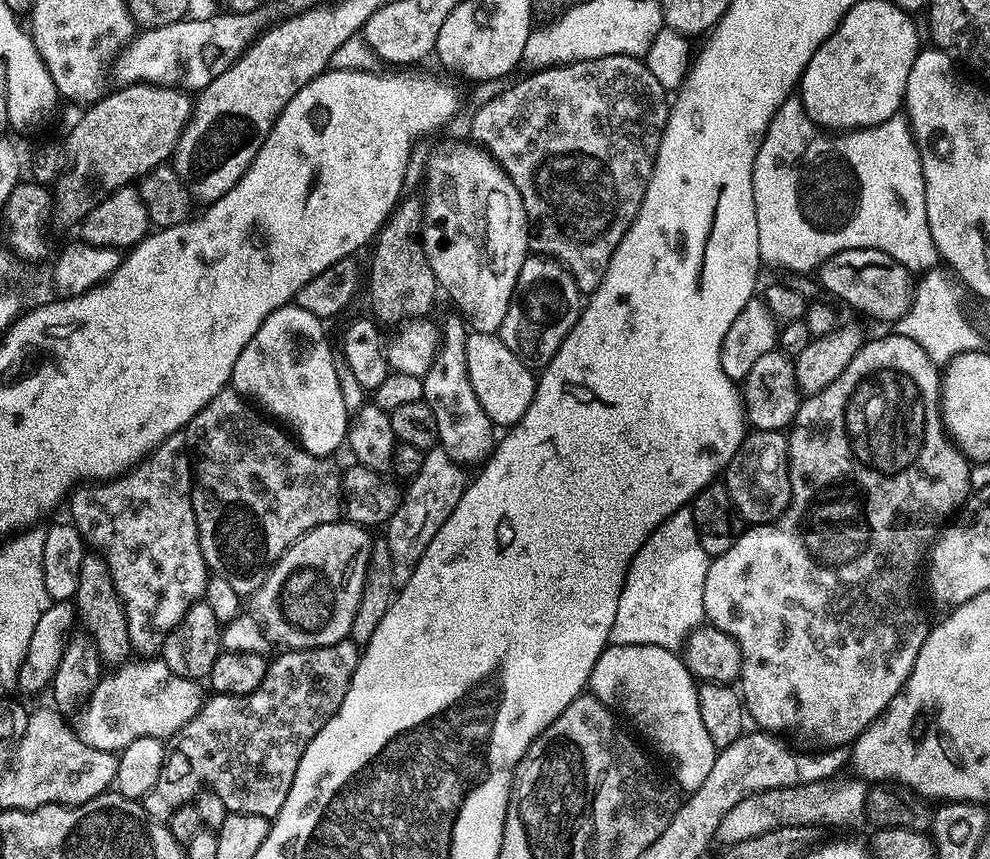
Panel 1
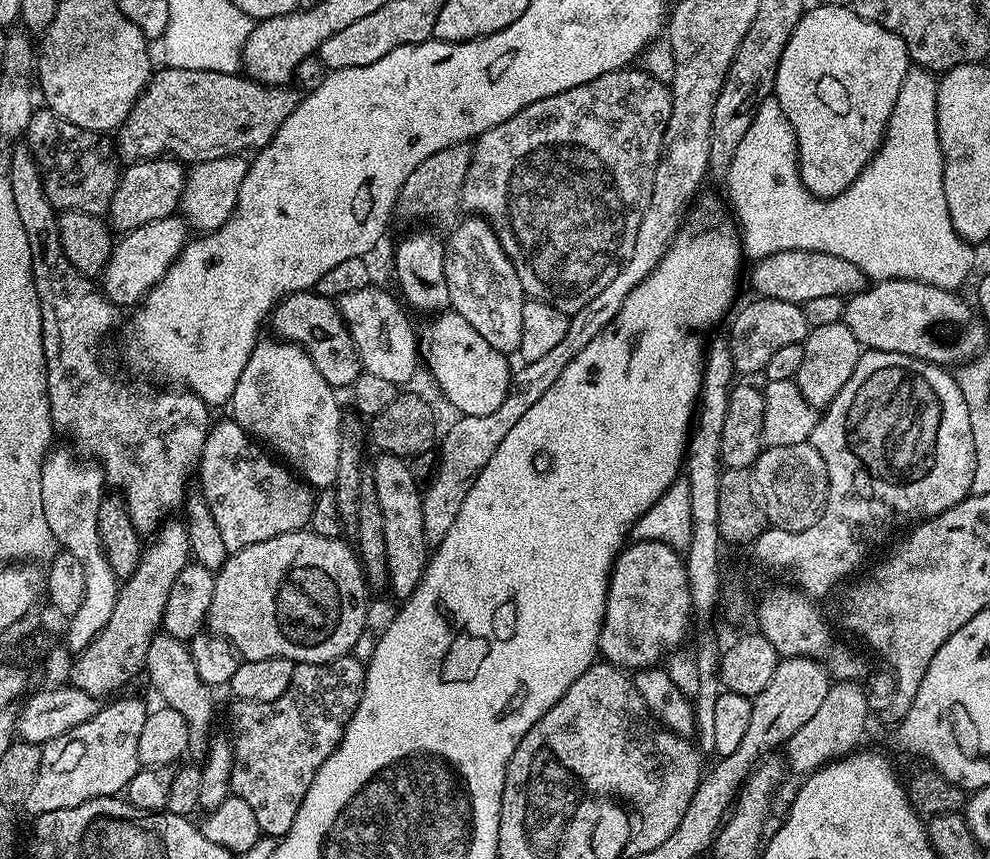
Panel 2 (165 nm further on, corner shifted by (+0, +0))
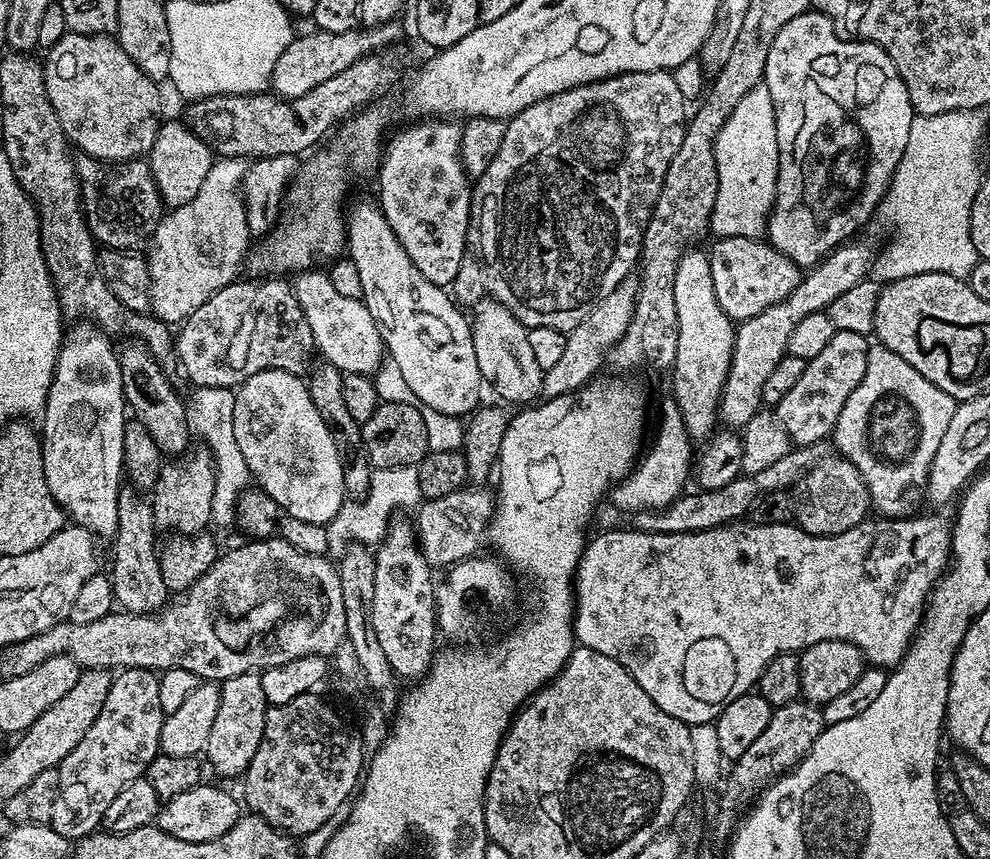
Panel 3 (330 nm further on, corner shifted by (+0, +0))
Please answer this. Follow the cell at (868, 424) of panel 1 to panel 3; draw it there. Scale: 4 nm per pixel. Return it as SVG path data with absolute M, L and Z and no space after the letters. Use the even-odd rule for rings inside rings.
M876 342L869 347L866 374L854 386L854 394L846 398L831 439L836 440L837 453L862 474L871 507L881 517L900 518L909 511L912 500L908 492L927 481L938 442L954 418L956 405L946 390L938 390L934 382L922 378L910 362L898 358L885 344Z

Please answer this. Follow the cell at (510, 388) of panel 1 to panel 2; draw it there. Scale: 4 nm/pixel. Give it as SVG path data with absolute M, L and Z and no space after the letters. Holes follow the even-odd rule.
M445 310L435 315L433 320L424 330L422 330L422 360L428 363L428 368L432 371L432 376L436 379L436 384L440 387L440 392L457 408L460 416L477 416L478 414L490 414L493 410L498 410L502 402L508 397L512 386L513 365L508 365L509 357L503 352L494 350L462 314L451 310Z

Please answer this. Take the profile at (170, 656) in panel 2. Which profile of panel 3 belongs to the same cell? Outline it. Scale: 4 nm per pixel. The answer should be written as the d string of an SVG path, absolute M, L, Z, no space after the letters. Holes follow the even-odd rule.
M131 486L121 487L118 494L118 526L112 544L112 594L115 603L123 611L134 616L147 616L160 611L169 603L170 594L166 582L162 582L160 557L158 555L158 529L152 513L152 501L145 493L137 492Z

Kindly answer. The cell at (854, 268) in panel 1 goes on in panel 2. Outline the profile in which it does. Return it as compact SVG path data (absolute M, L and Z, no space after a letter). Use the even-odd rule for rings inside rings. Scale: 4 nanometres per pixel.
M782 250L755 261L752 268L752 288L757 297L774 298L803 305L810 298L822 298L826 294L850 297L866 286L866 277L854 262L846 258L834 258L834 254L822 254L810 250Z

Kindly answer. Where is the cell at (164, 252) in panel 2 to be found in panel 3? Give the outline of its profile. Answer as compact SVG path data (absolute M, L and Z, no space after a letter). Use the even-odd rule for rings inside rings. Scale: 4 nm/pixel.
M239 156L217 159L198 194L161 219L146 252L152 279L150 312L157 320L169 326L179 325L202 302L239 277L236 275L250 241L242 191L245 171L245 161Z

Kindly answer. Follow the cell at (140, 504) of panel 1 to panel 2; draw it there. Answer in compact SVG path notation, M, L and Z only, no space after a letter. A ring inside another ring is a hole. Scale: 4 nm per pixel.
M16 146L12 152L12 172L7 173L10 182L10 190L14 190L14 206L18 206L18 218L22 222L22 227L26 229L26 242L30 242L30 262L32 263L32 277L34 278L34 290L38 294L38 306L42 314L42 350L44 351L44 365L46 366L46 378L48 379L48 401L50 402L50 414L52 415L52 426L57 433L65 432L68 436L73 436L80 444L92 444L92 448L97 452L98 463L104 470L104 479L109 485L112 484L113 489L119 490L124 498L124 504L128 507L130 514L130 522L136 527L136 531L140 534L152 534L156 529L164 523L166 517L175 508L179 509L184 504L186 497L189 495L188 479L193 479L194 473L197 471L200 455L202 454L202 446L208 437L208 429L214 423L214 416L211 416L210 406L202 398L198 398L198 394L187 390L168 390L172 392L151 392L148 388L143 388L140 384L127 384L124 380L119 380L116 376L111 376L106 369L100 365L100 356L96 351L100 348L100 343L107 338L108 332L112 332L116 328L116 323L120 320L121 309L113 304L107 296L103 295L98 287L97 281L90 276L83 276L70 262L70 258L66 258L66 250L62 250L62 242L60 241L60 218L57 209L53 208L50 198L46 198L46 190L42 186L42 178L40 177L40 168L36 164L36 159L32 157L27 147Z

